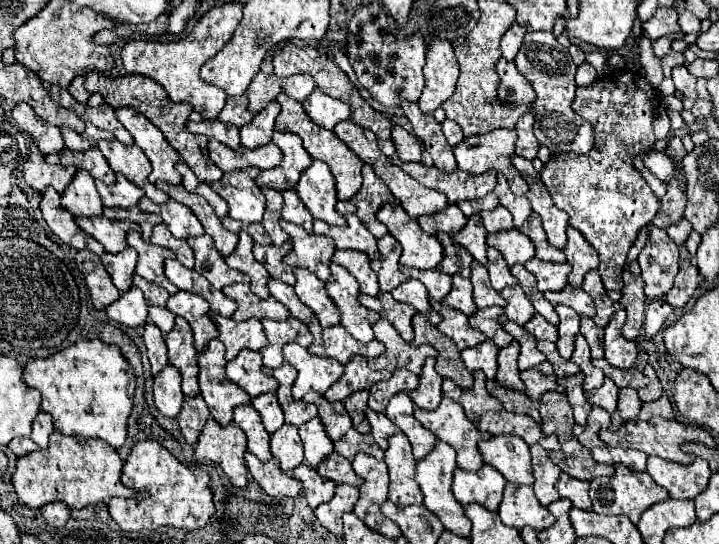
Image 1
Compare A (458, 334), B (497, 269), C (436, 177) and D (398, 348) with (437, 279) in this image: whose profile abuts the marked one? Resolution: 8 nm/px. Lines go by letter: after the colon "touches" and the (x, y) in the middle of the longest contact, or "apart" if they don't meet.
A: touches (434, 299)
B: apart
C: apart
D: apart

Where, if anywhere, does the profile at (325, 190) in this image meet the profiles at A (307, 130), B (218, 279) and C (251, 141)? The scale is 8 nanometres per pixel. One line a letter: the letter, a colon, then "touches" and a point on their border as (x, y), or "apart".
A: touches (332, 175)
B: apart
C: apart

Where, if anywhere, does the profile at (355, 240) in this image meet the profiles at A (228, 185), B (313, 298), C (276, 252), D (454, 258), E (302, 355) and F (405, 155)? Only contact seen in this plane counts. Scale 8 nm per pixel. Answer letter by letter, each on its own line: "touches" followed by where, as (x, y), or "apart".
A: apart
B: apart
C: apart
D: apart
E: apart
F: apart

